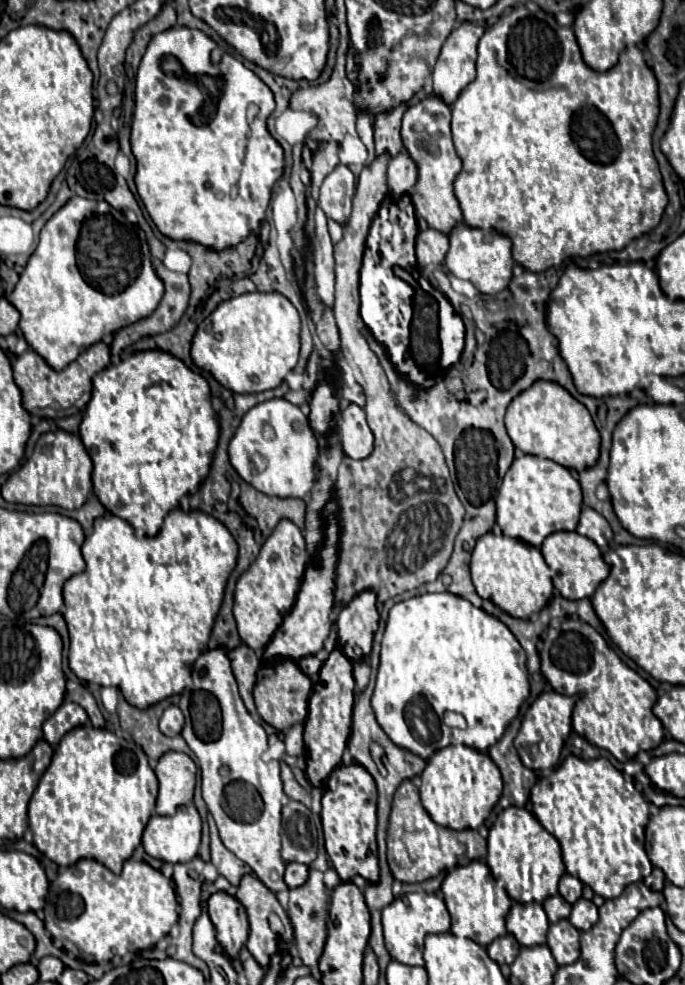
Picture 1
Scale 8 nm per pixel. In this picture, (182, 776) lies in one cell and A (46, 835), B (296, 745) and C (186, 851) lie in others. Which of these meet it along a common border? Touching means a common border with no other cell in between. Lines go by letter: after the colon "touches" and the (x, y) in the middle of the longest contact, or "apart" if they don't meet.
A: touches (158, 787)
B: apart
C: touches (175, 812)

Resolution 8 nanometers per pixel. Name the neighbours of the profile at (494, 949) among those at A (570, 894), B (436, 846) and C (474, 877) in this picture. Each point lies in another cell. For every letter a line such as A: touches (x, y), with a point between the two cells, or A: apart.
A: apart
B: apart
C: touches (495, 938)

